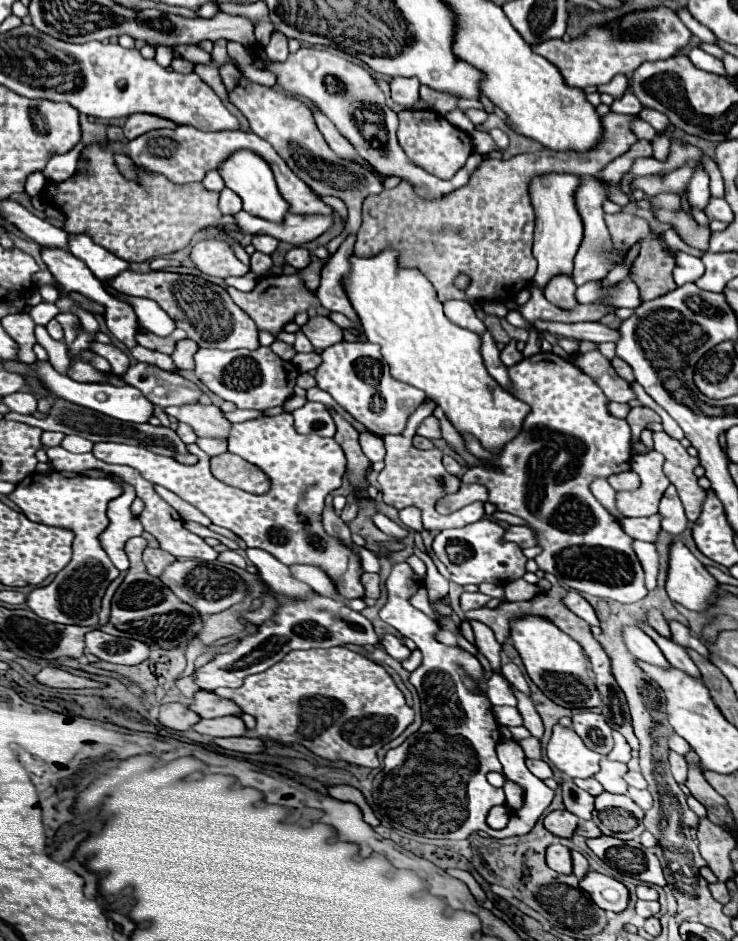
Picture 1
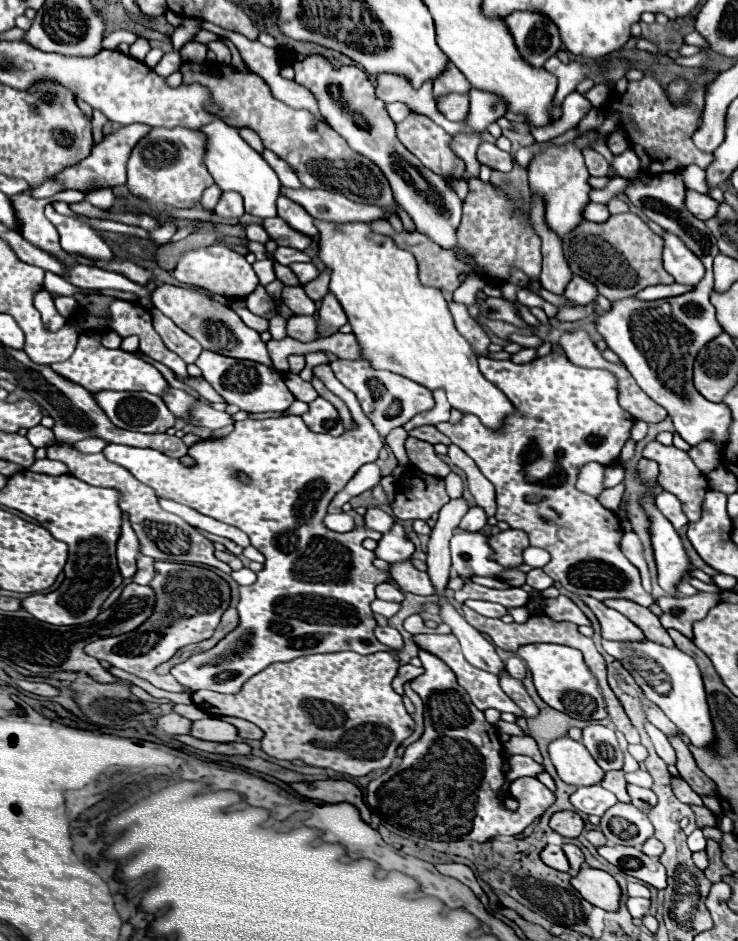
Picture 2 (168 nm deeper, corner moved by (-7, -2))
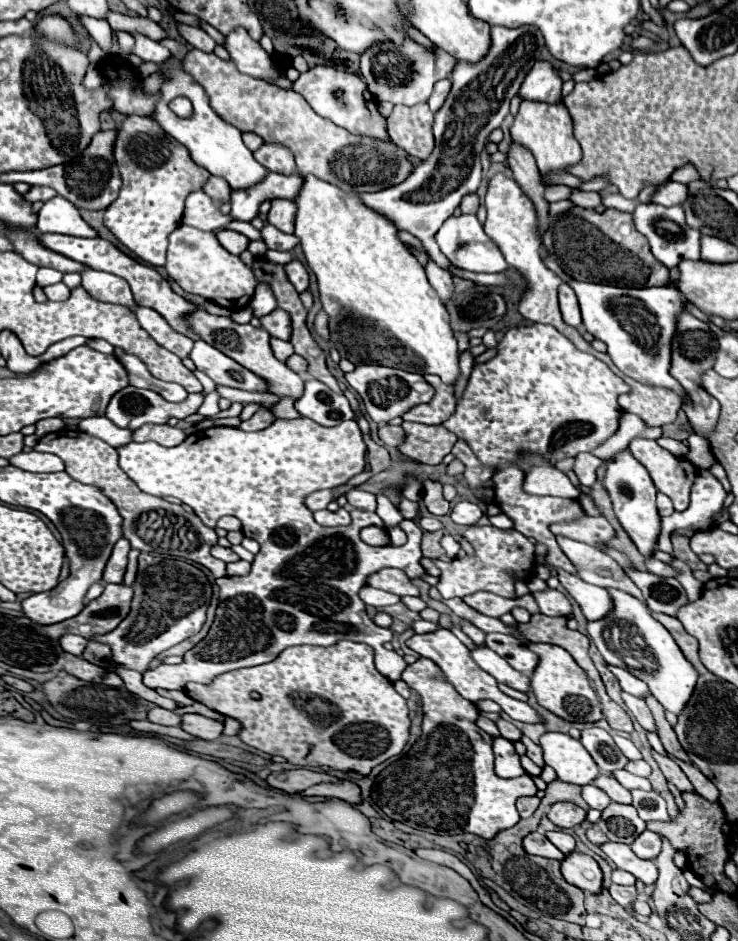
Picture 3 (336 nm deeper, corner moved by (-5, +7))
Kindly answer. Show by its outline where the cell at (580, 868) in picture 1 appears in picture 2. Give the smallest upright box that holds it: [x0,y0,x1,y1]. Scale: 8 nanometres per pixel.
[562,844,584,874]

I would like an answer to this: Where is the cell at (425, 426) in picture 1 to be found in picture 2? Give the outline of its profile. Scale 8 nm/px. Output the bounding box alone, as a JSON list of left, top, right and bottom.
[410,426,450,446]

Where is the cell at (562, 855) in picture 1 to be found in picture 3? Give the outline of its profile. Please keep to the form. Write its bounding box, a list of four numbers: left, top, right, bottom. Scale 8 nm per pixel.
[524,831,564,861]

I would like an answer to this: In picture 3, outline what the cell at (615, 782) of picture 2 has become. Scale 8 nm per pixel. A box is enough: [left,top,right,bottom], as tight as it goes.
[594,775,632,805]

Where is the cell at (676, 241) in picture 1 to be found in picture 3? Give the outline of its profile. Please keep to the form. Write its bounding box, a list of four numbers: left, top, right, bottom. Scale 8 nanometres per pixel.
[600,193,638,213]

